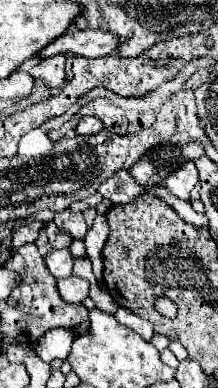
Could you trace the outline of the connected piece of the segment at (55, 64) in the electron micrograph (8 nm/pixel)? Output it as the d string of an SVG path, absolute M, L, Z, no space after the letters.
M50 57L50 61L40 61L28 73L32 75L32 79L40 79L48 89L54 89L60 87L66 79L64 61L66 57Z

